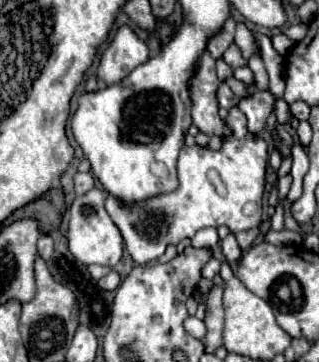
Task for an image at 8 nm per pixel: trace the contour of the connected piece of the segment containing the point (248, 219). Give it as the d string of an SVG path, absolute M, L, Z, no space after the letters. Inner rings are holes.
M233 107L225 121L233 129L233 133L231 137L225 137L223 147L219 151L199 145L195 147L185 145L181 149L177 163L179 189L165 195L157 195L133 207L121 205L121 201L111 195L105 199L105 209L109 217L119 227L131 257L139 265L159 259L169 243L179 243L185 237L193 237L199 229L205 227L227 225L231 233L259 227L263 215L261 203L265 191L265 169L269 159L267 143L261 137L251 135L247 131L247 117L239 111L239 107ZM213 165L221 165L221 181L225 185L225 193L219 193L217 187L213 187L211 179L207 177Z

